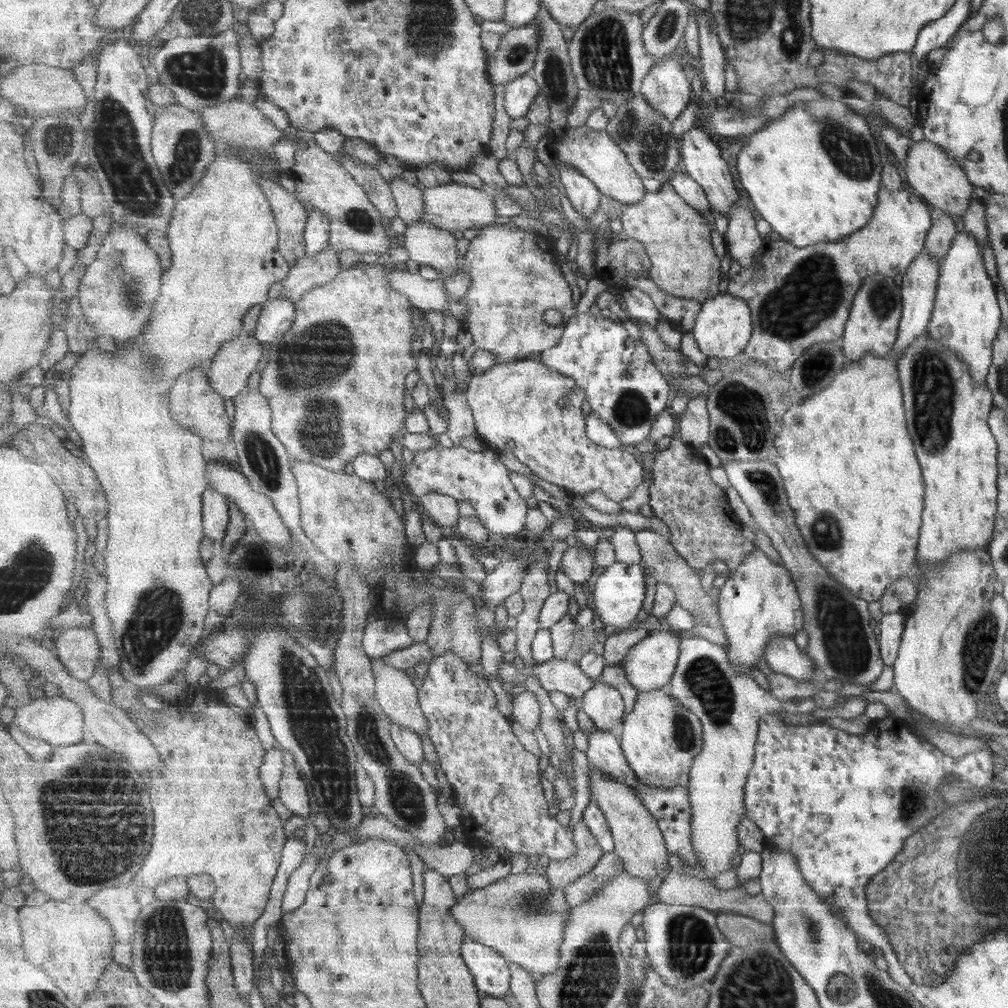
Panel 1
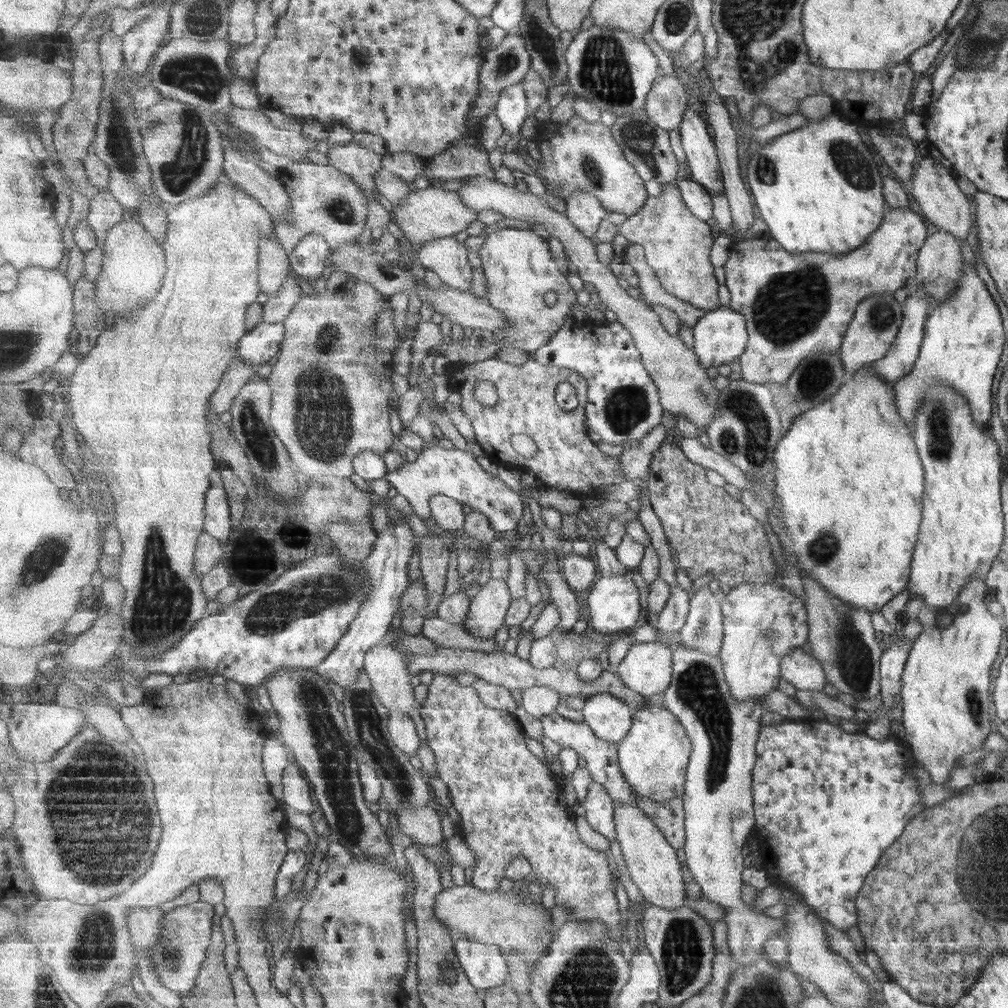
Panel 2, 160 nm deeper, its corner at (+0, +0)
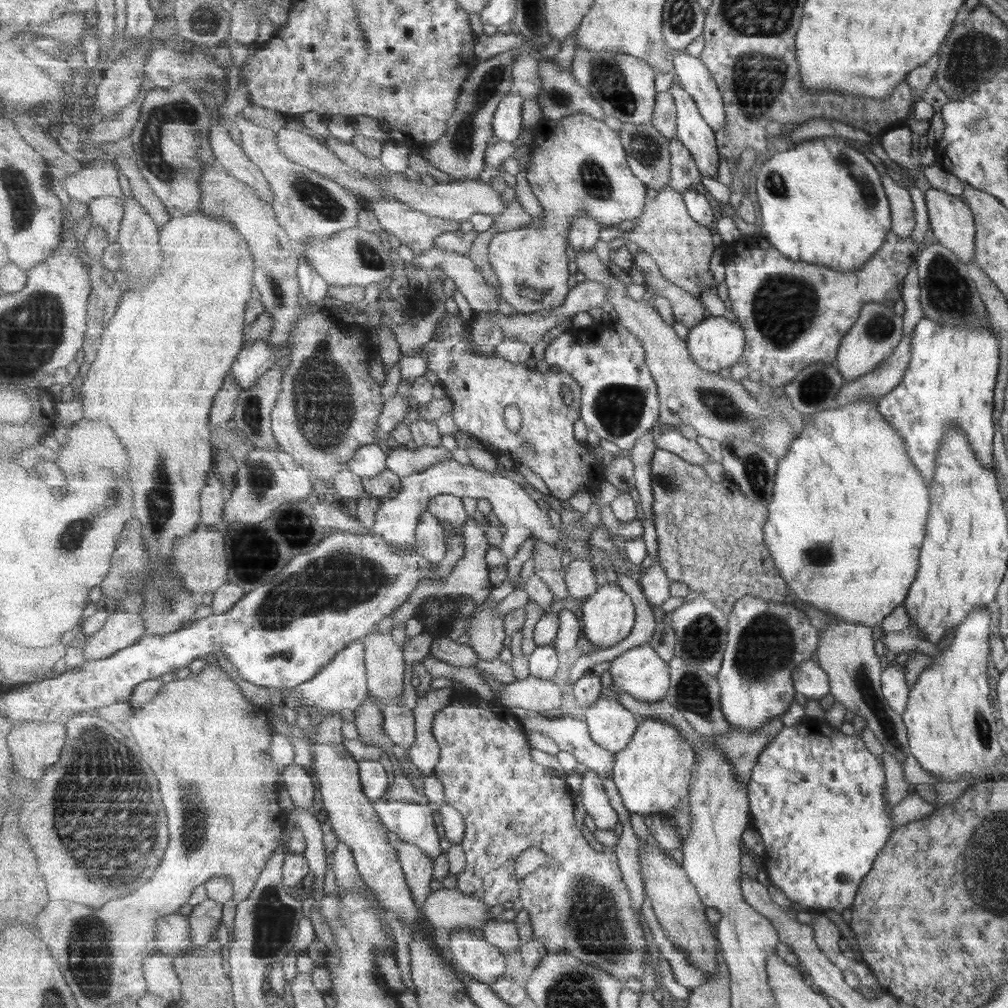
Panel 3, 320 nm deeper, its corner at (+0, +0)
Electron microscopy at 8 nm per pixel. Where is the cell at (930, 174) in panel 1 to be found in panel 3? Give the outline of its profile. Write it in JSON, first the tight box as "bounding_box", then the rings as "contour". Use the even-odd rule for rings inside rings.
{"bounding_box":[924,189,974,265],"contour":[[[928,189],[924,193],[928,230],[935,242],[948,248],[964,265],[974,258],[974,222],[960,196]]]}

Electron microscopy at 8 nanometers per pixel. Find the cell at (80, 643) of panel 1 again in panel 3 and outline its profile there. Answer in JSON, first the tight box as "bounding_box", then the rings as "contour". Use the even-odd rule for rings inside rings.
{"bounding_box":[84,608,146,660],"contour":[[[113,608],[104,627],[87,638],[84,649],[88,660],[110,658],[118,650],[137,644],[146,633],[144,626],[145,621],[139,613]]]}

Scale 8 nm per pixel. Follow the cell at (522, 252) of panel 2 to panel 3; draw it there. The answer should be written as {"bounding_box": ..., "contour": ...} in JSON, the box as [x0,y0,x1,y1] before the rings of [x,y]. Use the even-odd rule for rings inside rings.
{"bounding_box":[489,113,649,313],"contour":[[[577,113],[559,121],[544,117],[535,124],[532,141],[532,159],[525,177],[544,210],[544,217],[532,219],[521,229],[496,233],[489,247],[489,260],[501,282],[501,296],[517,313],[555,310],[565,304],[569,292],[572,291],[572,288],[569,288],[571,274],[567,262],[569,260],[567,246],[570,244],[572,222],[580,212],[590,214],[603,226],[618,226],[625,220],[639,219],[649,201],[647,197],[649,186],[639,180],[629,166],[628,152],[625,150],[620,132],[609,128],[604,120],[597,120],[585,113]],[[525,287],[536,292],[543,291],[545,295],[541,300],[529,300],[527,296],[521,294],[521,290]]]}

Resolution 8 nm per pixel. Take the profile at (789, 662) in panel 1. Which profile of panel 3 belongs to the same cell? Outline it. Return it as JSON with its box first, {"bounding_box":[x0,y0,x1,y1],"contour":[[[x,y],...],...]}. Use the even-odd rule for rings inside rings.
{"bounding_box":[791,658,830,701],"contour":[[[810,658],[794,668],[791,677],[796,691],[806,698],[819,701],[830,690],[827,673]]]}

